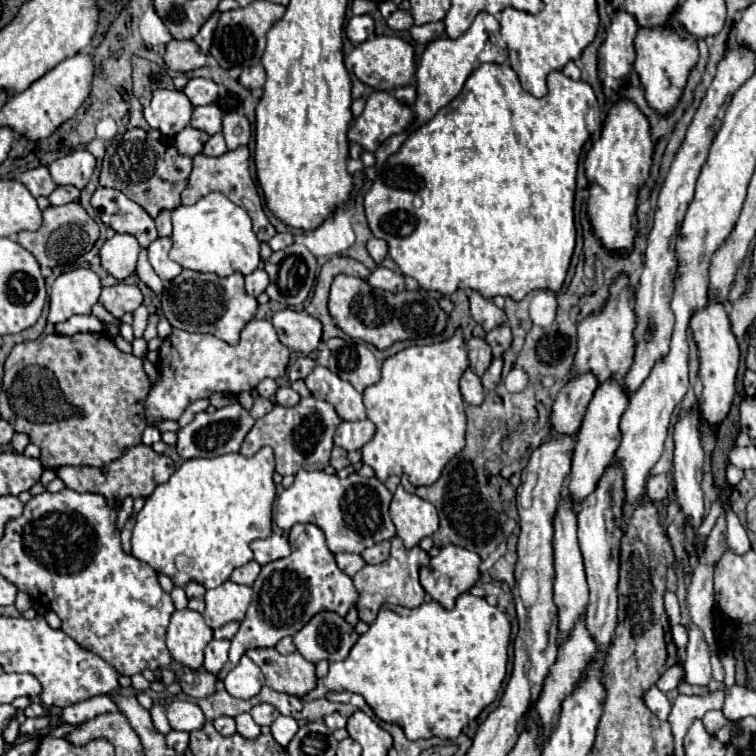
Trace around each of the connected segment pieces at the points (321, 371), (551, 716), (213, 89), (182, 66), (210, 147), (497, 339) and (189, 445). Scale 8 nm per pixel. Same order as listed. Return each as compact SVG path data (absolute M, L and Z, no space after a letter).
M315 366L315 370L305 378L307 388L313 396L323 398L325 402L331 402L339 414L341 420L363 420L365 418L365 406L363 396L345 380L341 380L337 374L327 370L325 366Z
M577 620L575 624L575 630L571 632L569 640L565 644L559 646L559 656L555 660L555 664L549 668L549 674L545 678L545 686L543 686L543 692L535 704L537 712L539 712L539 718L541 718L541 724L543 724L543 736L541 740L545 742L549 738L549 732L553 728L553 722L557 720L557 714L559 714L559 708L561 708L561 702L575 690L575 684L577 680L583 676L583 670L585 666L591 662L591 658L595 656L595 642L591 638L591 634L587 632L585 628L585 620Z
M191 78L185 84L183 94L189 98L189 102L193 106L213 104L217 100L217 84L213 80L207 80L207 78Z
M171 40L163 60L175 72L191 72L205 66L205 54L193 40Z
M221 134L211 136L211 138L207 140L205 148L203 148L203 154L205 154L205 156L223 156L225 152L227 152L227 148L225 148L225 140L223 140Z
M501 324L501 326L493 328L493 330L489 330L485 340L491 346L493 356L501 356L511 346L511 328L507 324Z
M229 404L225 408L219 408L215 414L207 414L207 412L199 412L195 414L195 418L179 430L179 438L177 438L177 452L183 460L191 460L191 458L215 458L215 456L223 456L229 452L239 452L239 446L243 442L243 438L247 436L247 432L253 428L255 420L253 416L239 404Z

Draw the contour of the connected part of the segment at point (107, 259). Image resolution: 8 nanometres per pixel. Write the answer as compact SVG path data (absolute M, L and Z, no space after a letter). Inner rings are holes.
M115 234L101 246L101 266L119 282L123 282L135 272L139 252L141 246L131 234Z

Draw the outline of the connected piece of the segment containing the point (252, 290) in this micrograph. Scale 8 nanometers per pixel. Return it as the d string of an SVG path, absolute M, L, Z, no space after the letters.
M255 270L249 276L245 276L245 292L249 296L259 296L261 292L265 292L267 284L269 284L269 278L265 270Z

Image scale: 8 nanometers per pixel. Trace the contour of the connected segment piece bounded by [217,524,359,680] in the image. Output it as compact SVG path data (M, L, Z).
M295 524L289 532L291 554L265 564L253 584L253 600L239 632L231 640L229 662L217 676L223 680L225 672L237 666L237 660L251 648L273 648L281 638L295 636L315 614L323 610L345 616L359 600L359 592L351 576L339 570L335 556L325 544L325 534L315 524Z

